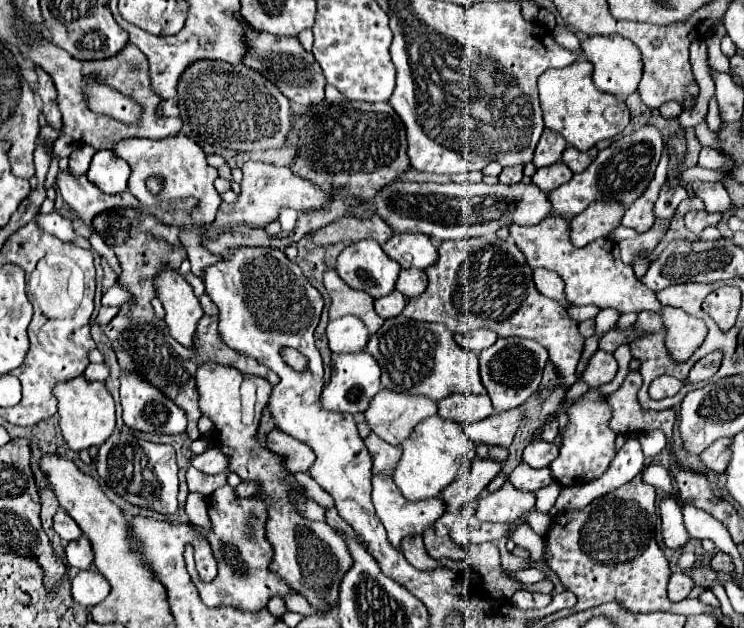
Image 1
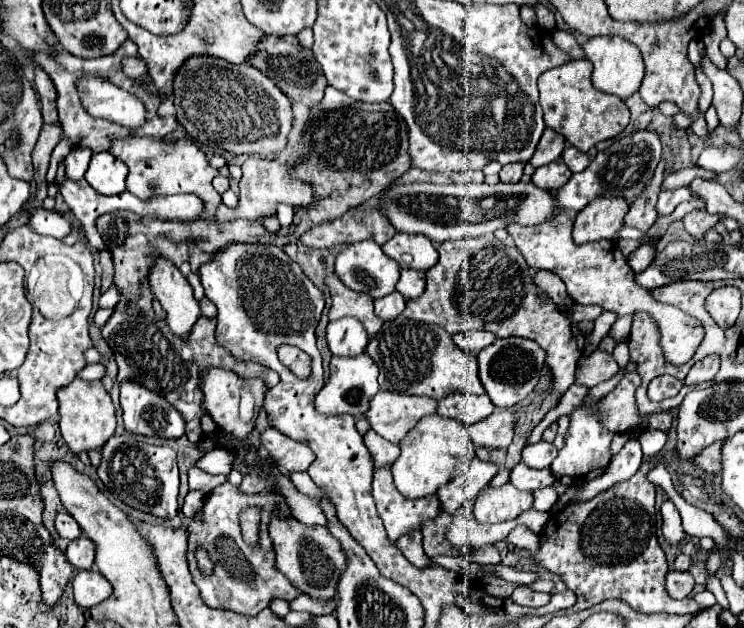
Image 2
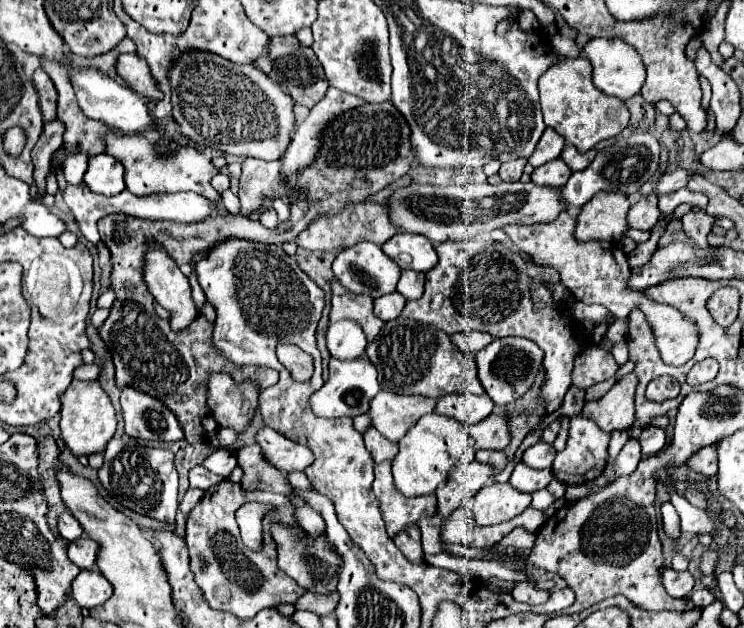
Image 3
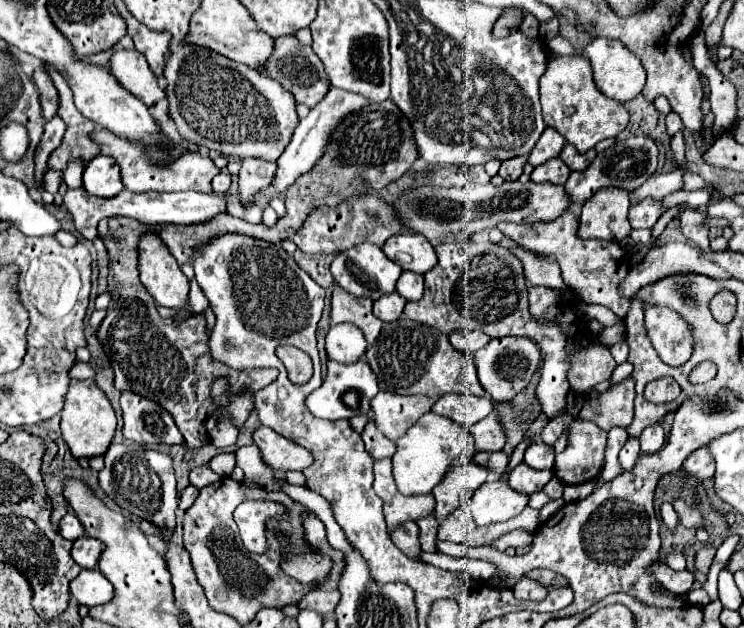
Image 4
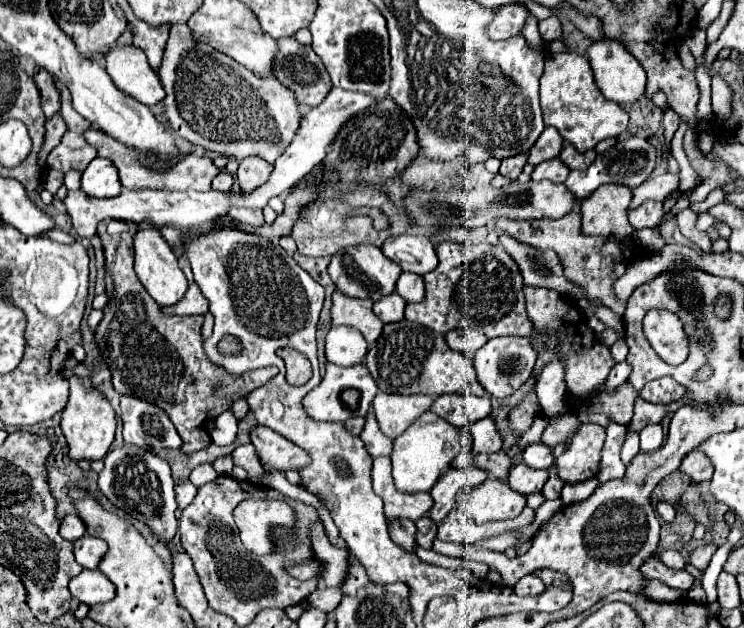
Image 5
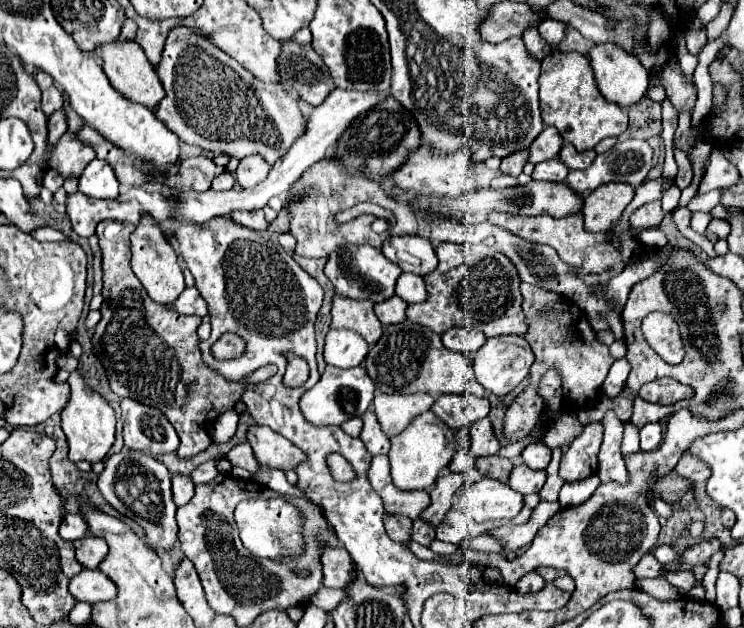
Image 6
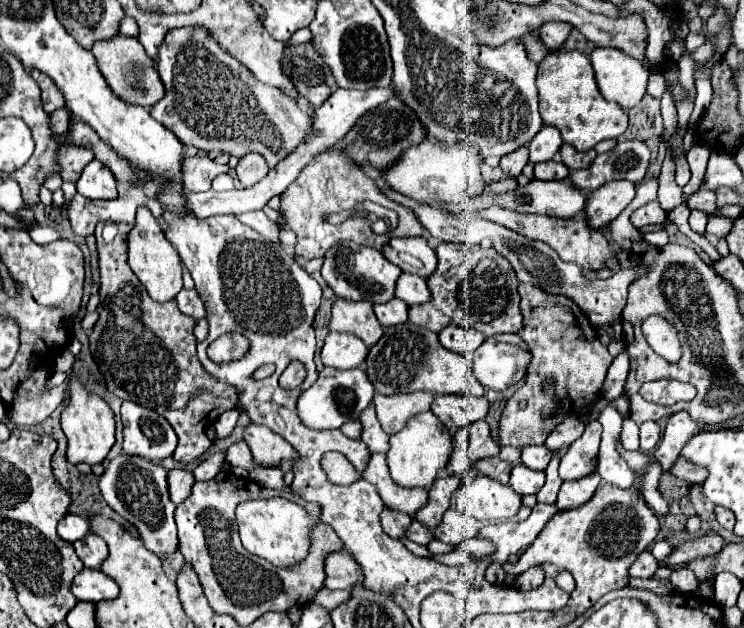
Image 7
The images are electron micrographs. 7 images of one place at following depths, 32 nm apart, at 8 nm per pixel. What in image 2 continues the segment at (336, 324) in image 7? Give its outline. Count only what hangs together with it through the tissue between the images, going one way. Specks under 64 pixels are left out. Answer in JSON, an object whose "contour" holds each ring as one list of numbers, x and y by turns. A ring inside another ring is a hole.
{"contour":[[334,274,326,276,326,286,328,286,330,296,332,296,330,320,338,320,338,318,344,318,344,316,354,316,364,324,370,338,382,328,384,322,374,314,372,296,346,288,342,284,342,280,338,280,338,276,334,276]]}

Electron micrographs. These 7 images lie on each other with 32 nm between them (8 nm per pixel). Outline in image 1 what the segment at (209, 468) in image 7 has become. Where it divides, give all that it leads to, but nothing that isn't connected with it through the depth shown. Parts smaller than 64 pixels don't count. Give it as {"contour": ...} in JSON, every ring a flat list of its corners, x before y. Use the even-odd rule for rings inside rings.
{"contour":[[188,468,186,482,188,482,190,492,200,492,202,496,210,496,210,494,214,494,216,488,226,484,226,474,220,472,220,474,210,476,210,474,204,474,204,472,196,470,196,468]]}

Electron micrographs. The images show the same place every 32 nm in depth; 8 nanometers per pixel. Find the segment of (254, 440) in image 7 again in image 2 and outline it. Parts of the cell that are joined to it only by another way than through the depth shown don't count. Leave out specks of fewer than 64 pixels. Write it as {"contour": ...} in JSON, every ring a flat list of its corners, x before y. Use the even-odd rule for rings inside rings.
{"contour":[[270,428,262,434,262,448,284,472,304,472,314,462,314,452,308,446,288,438,276,428]]}

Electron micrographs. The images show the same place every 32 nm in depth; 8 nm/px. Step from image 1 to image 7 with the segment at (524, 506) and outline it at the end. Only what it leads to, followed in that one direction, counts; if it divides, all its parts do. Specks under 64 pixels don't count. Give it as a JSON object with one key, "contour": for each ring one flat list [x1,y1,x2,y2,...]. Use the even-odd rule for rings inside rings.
{"contour":[[488,476,464,478,464,484,454,494,454,510,474,516,476,520,508,520,520,506,522,496,510,486,504,486]]}

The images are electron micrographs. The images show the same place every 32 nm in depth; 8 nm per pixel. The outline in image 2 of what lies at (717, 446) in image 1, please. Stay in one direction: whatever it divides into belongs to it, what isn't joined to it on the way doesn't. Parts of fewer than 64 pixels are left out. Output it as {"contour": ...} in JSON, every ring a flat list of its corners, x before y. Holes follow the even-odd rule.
{"contour":[[724,440,722,442,714,442,708,448,704,448,704,452,700,452,694,458,696,464,702,466,706,472,718,474,720,472,720,466,722,466,722,446,724,446]]}

